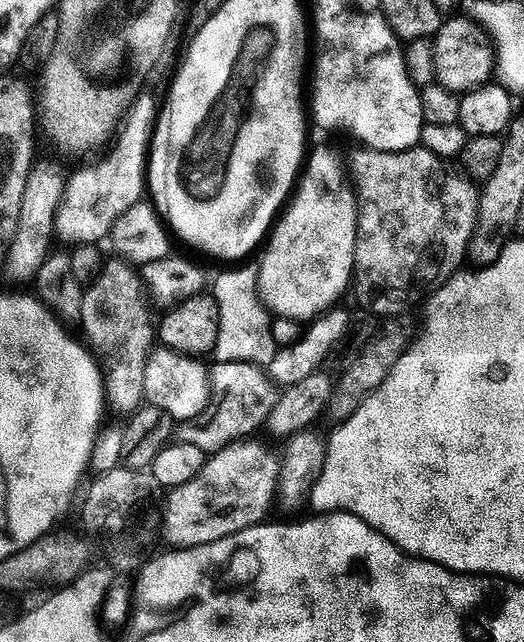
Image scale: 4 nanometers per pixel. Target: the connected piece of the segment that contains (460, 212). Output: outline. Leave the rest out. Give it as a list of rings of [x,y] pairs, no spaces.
[[[361,147],[360,152],[352,152],[346,156],[346,176],[352,180],[352,188],[356,191],[356,216],[354,212],[354,223],[356,225],[356,249],[352,255],[352,278],[350,281],[351,295],[356,295],[356,300],[368,312],[376,316],[388,316],[384,318],[396,318],[399,312],[407,310],[411,304],[419,305],[425,299],[426,294],[440,287],[456,275],[461,264],[465,261],[468,247],[468,237],[472,235],[472,225],[476,220],[476,201],[478,199],[478,188],[473,181],[463,175],[454,173],[448,169],[449,165],[430,150],[422,147],[407,148],[401,152],[376,152],[373,148]]]

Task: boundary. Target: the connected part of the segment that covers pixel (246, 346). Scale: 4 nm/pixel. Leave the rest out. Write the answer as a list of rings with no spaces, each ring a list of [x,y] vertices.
[[[249,262],[235,265],[232,270],[220,273],[210,284],[210,294],[219,307],[218,335],[212,348],[213,359],[220,363],[246,361],[266,366],[272,357],[271,347],[264,342],[263,335],[268,328],[270,314],[256,295],[258,266]]]

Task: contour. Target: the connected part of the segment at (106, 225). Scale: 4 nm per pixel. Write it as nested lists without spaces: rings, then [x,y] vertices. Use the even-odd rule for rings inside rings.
[[[137,95],[133,100],[114,143],[103,153],[105,156],[97,164],[88,164],[85,168],[78,169],[72,177],[69,175],[65,179],[64,193],[56,207],[56,240],[65,240],[68,246],[103,241],[103,236],[105,239],[111,233],[117,218],[126,210],[130,210],[130,206],[141,203],[146,192],[146,161],[150,133],[158,115],[157,101],[154,102],[144,95]]]

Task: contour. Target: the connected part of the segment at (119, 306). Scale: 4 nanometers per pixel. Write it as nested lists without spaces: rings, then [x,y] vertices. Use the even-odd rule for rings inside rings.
[[[119,258],[109,259],[100,273],[92,279],[92,283],[84,288],[78,327],[84,331],[83,339],[95,356],[96,363],[100,365],[107,411],[116,416],[124,416],[123,418],[131,417],[144,400],[144,361],[154,347],[154,320],[148,317],[148,308],[150,306],[142,291],[137,269]]]

